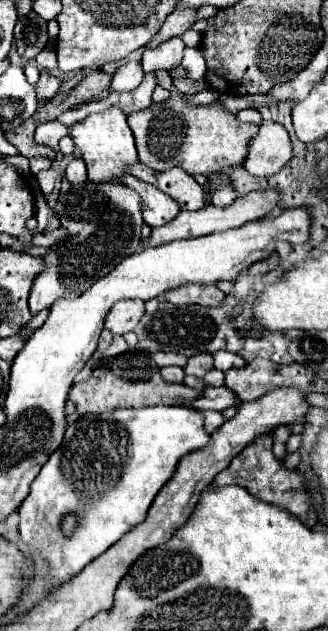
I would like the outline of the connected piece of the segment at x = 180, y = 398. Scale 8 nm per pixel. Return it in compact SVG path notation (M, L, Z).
M104 373L102 377L90 377L88 381L74 383L70 389L70 401L76 405L78 413L88 415L88 413L104 413L104 411L114 411L114 409L124 409L124 407L148 407L156 403L166 403L166 405L190 405L196 397L200 397L200 391L190 389L182 383L166 383L160 373L154 373L152 379L148 381L124 381L116 377L114 373Z

